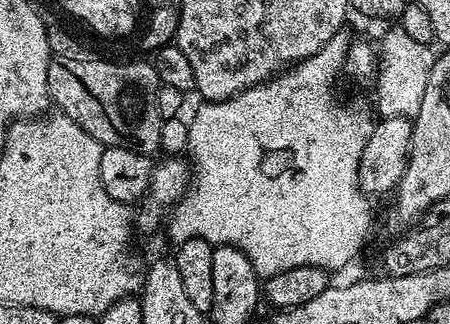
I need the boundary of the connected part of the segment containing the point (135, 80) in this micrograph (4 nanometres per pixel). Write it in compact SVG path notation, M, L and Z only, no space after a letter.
M94 55L89 59L54 57L48 67L48 91L57 112L84 127L84 131L88 131L88 135L92 135L92 139L96 139L102 146L114 145L115 150L134 149L147 155L159 152L164 118L160 115L160 107L156 107L158 87L158 76L149 60L97 61L97 56Z

